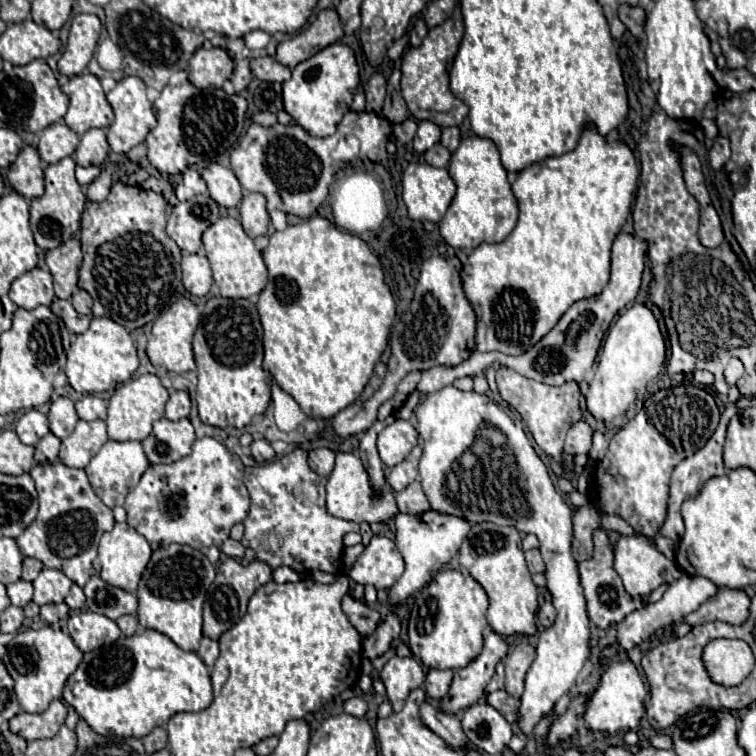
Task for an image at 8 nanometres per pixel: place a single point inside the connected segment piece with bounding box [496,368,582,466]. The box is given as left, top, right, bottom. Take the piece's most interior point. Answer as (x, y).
(548, 412)

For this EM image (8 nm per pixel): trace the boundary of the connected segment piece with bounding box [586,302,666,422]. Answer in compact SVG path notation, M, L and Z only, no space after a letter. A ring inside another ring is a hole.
M638 302L626 312L622 312L614 328L608 330L604 350L600 354L594 378L590 382L590 390L586 394L588 410L594 414L594 418L604 422L610 422L616 416L626 414L628 406L636 400L636 392L662 372L664 360L666 344L658 320L646 304Z

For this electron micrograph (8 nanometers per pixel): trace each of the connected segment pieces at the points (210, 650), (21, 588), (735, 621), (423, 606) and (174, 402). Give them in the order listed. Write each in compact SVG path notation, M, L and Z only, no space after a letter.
M202 638L198 656L202 658L202 662L204 662L208 668L212 668L214 662L216 662L216 658L218 658L218 642L214 642L214 640L210 640L210 638Z
M18 580L18 582L14 582L14 584L8 586L10 602L12 602L14 606L20 606L20 608L24 608L24 606L32 600L32 592L34 592L34 588L32 588L32 584L26 582L26 580Z
M720 588L716 596L706 600L696 612L687 615L684 620L691 626L710 620L722 620L726 624L738 626L740 622L744 622L744 618L748 618L748 604L750 596L744 590Z
M442 568L432 582L414 598L408 636L410 650L428 668L458 670L472 662L482 650L482 630L486 628L488 596L484 588L466 572Z
M174 392L166 402L166 418L168 420L180 420L180 418L188 418L188 414L190 414L188 392Z

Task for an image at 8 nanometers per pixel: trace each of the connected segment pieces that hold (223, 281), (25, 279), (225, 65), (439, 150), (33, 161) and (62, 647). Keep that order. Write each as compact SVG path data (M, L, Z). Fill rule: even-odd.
M220 218L218 222L214 222L204 234L202 234L202 242L206 248L206 256L210 260L212 266L212 274L214 274L214 282L220 288L220 294L224 298L250 298L254 294L260 294L266 286L268 280L268 270L266 264L262 260L260 250L256 250L254 240L244 232L242 224L232 218Z
M34 268L12 282L10 298L14 304L26 310L34 310L40 304L50 306L54 300L52 274L42 268Z
M198 48L188 66L188 80L196 88L222 88L232 70L234 62L222 48Z
M434 144L428 152L424 152L424 160L430 166L436 166L436 168L446 168L448 162L450 162L450 158L452 158L452 154L442 144Z
M24 146L18 158L12 162L8 170L8 182L12 188L24 198L32 200L44 194L44 172L38 150L32 146Z
M50 626L18 632L8 642L4 654L4 664L16 682L14 692L18 696L20 708L26 712L44 712L52 700L62 698L64 684L74 674L80 662L82 650L74 644L74 640L62 630L54 630Z

